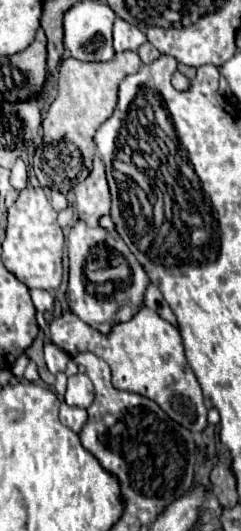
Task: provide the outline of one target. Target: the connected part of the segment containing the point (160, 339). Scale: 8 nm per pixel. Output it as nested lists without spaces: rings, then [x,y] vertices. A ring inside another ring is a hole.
[[[142,308],[130,322],[112,328],[110,336],[90,330],[88,324],[78,320],[74,314],[64,314],[50,324],[50,338],[64,352],[94,352],[106,360],[112,368],[112,384],[118,390],[136,392],[154,400],[172,420],[198,434],[206,428],[206,406],[200,384],[186,362],[180,332],[162,320],[154,310]]]

